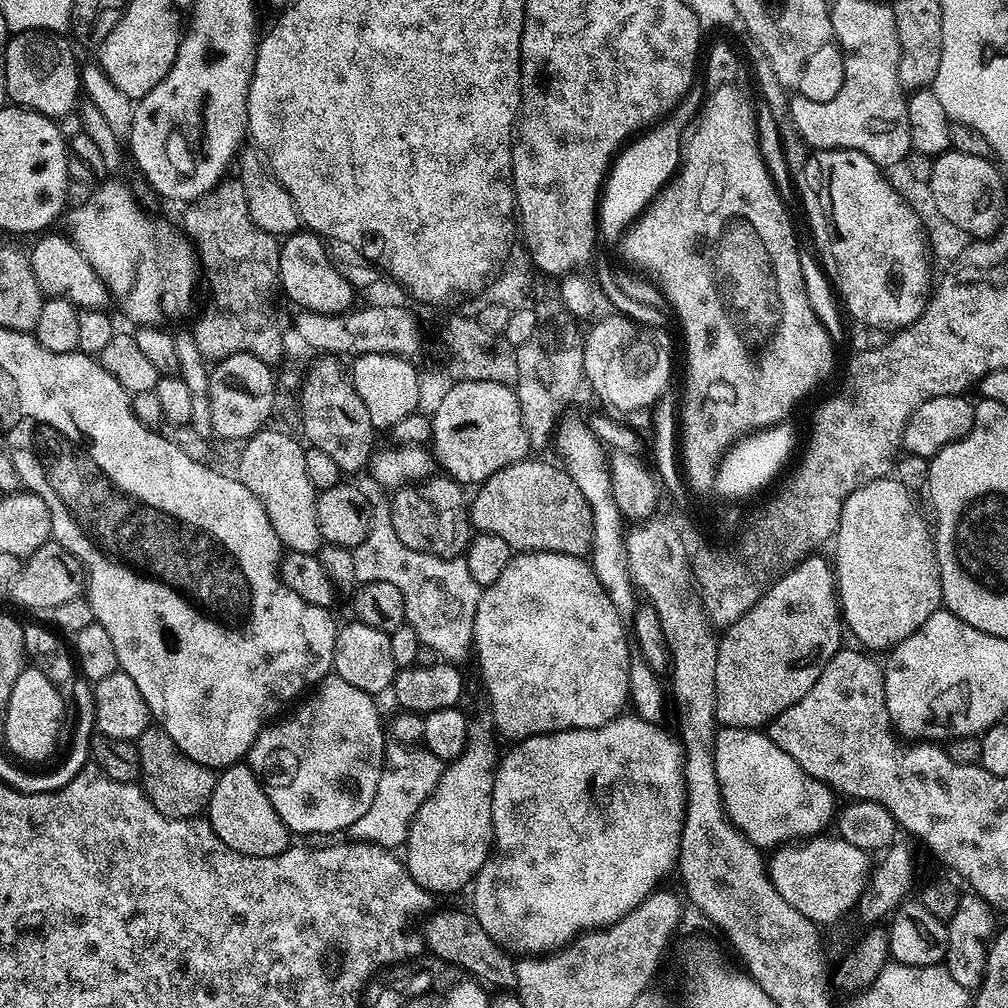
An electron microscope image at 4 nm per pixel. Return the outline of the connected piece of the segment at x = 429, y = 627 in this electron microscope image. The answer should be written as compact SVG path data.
M373 503L369 511L369 530L354 552L354 574L357 583L392 582L401 591L406 620L421 645L438 650L441 659L458 664L471 653L473 624L483 589L471 577L463 557L424 557L399 542L392 524L391 503Z

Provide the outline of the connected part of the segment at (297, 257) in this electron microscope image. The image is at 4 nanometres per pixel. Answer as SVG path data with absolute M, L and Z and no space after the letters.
M311 230L293 232L283 237L280 245L279 287L297 305L297 309L308 312L347 312L353 307L354 289L338 270L334 270L332 259L328 257L325 241Z

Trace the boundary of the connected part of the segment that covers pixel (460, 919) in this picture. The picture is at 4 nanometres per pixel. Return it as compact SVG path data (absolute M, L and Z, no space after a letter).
M433 911L427 917L428 925L423 925L422 931L427 951L433 952L438 958L437 961L460 968L464 974L475 978L481 985L487 986L489 989L515 989L516 960L501 941L486 934L486 930L482 930L475 915L469 914L467 911L465 911L466 913L435 912Z

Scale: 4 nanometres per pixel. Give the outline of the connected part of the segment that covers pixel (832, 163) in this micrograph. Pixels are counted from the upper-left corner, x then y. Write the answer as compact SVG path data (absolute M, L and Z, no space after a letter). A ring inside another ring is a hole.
M825 148L813 151L805 164L804 175L810 198L802 204L802 208L808 211L810 219L816 220L812 228L812 236L816 239L815 251L843 311L848 316L852 315L855 323L885 330L907 328L923 314L933 283L928 273L929 244L918 214L894 190L881 165L858 150Z

